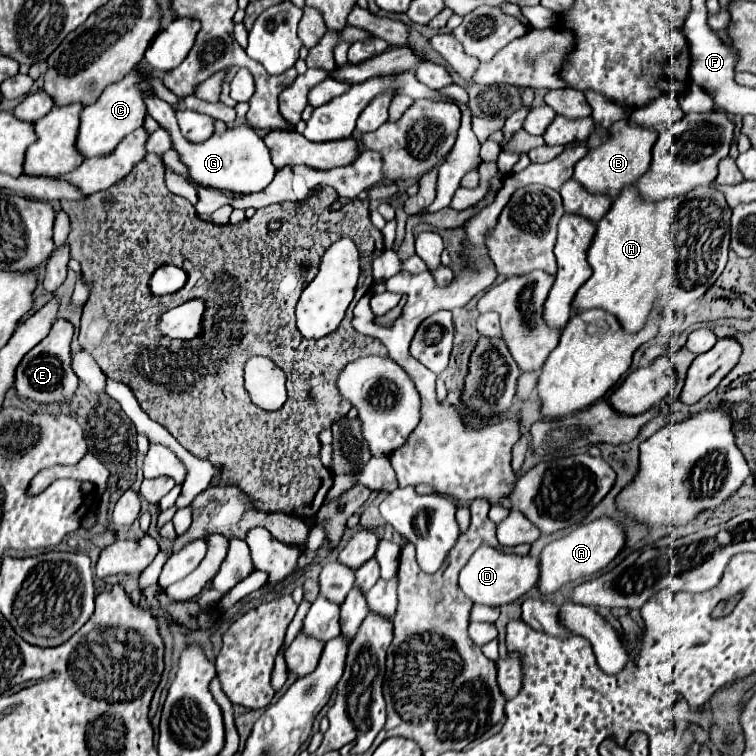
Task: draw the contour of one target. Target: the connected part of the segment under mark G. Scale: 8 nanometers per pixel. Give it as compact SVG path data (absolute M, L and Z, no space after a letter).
M147 92L143 94L145 104L149 114L163 126L169 130L171 138L173 138L173 148L179 152L181 160L189 166L189 178L201 186L211 186L211 188L227 188L239 194L253 194L253 192L261 192L265 186L269 186L269 182L275 176L275 166L271 164L271 156L269 156L269 148L265 146L263 138L247 124L229 128L225 134L217 134L211 136L209 140L201 142L201 144L189 144L181 134L179 134L179 126L177 126L177 118L175 118L175 110L161 100L157 94Z

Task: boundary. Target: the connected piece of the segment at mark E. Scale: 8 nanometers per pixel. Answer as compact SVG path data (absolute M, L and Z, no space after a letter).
M59 318L59 320L55 320L49 336L41 344L37 344L33 348L33 352L25 354L25 358L17 366L17 374L15 374L15 388L21 398L37 402L39 406L63 404L73 398L73 394L81 386L81 380L77 380L77 374L73 372L73 366L71 366L73 332L75 332L75 326L69 320Z

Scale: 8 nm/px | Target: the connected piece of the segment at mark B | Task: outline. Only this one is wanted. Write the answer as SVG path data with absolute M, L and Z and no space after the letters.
M615 122L609 128L609 132L611 132L611 138L605 144L601 144L599 148L591 148L589 154L575 164L573 180L577 180L587 192L605 194L615 200L625 186L635 184L639 176L643 176L649 170L651 148L657 142L659 132L641 128L641 126L631 126L625 122Z

